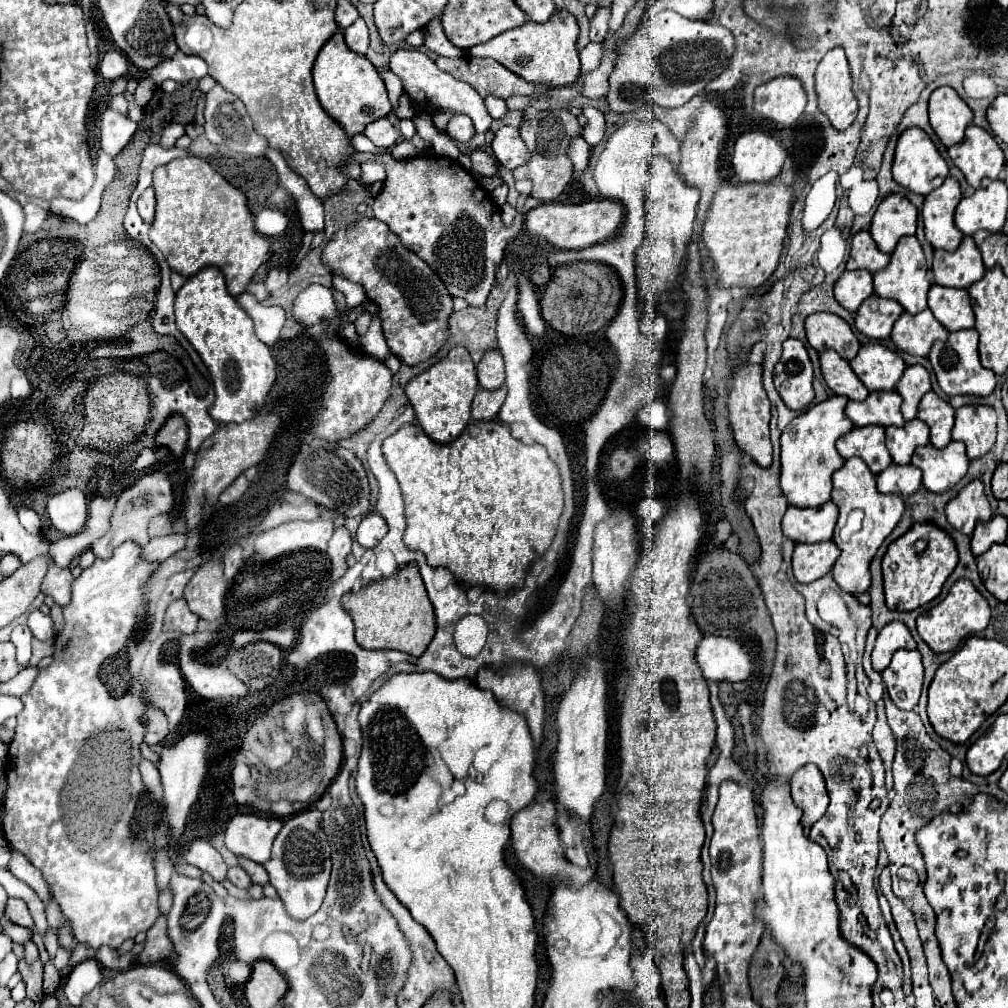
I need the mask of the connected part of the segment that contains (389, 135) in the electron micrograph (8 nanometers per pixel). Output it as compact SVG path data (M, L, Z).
M388 117L384 119L378 119L374 123L370 123L364 131L364 135L378 147L394 147L396 145L396 139L398 139L398 131L396 127L392 125L392 121Z

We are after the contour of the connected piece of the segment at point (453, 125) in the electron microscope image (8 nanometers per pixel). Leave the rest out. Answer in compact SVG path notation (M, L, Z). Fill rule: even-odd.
M458 113L448 121L446 131L458 141L470 141L474 135L474 125L472 125L470 117L466 117L464 113Z

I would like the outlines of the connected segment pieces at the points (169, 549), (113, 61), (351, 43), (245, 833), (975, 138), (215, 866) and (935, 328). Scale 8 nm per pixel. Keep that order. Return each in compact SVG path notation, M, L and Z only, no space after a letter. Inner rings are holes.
M186 535L156 537L156 539L150 539L150 543L146 543L142 547L140 557L150 561L150 563L164 563L168 557L172 557L178 551L182 551L184 545L186 545Z
M108 51L100 63L100 75L104 79L118 79L126 73L126 59L118 51Z
M362 17L344 29L344 39L346 39L346 45L350 51L360 53L360 55L366 53L370 39L368 39L368 27L366 27Z
M236 815L226 829L226 847L234 855L264 863L270 859L272 841L280 829L282 821L276 817L264 819L256 815Z
M976 125L966 127L964 139L948 147L948 155L974 189L978 189L984 177L998 179L1006 165L1000 145L988 131Z
M196 839L196 841L190 845L190 849L188 849L188 853L186 853L186 861L188 861L190 865L198 867L200 871L210 873L214 881L220 881L220 883L228 881L228 877L226 877L228 865L224 863L222 855L220 855L208 841L204 841L204 839Z
M924 309L922 313L916 313L916 315L910 315L904 311L900 319L894 323L890 337L898 349L910 355L928 357L932 343L936 339L946 341L948 331L936 321L930 309Z

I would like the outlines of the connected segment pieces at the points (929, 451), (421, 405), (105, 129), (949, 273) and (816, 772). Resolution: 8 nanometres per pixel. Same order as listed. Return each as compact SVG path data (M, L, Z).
M952 441L944 449L936 449L934 445L916 447L912 455L912 465L920 467L924 477L922 485L932 493L942 493L952 489L968 471L968 455L962 441Z
M454 347L442 361L432 365L428 371L410 379L406 385L406 395L414 407L416 419L426 435L436 443L450 443L460 437L470 421L470 405L478 391L476 367L470 353L462 347Z
M106 107L102 111L102 125L100 125L102 151L106 151L112 157L118 155L130 143L136 129L138 129L138 125L132 119L128 119L126 115Z
M964 235L956 251L950 251L950 253L944 249L934 251L932 273L938 285L968 289L970 283L982 279L984 271L986 267L982 263L980 249L976 247L970 235Z
M804 765L792 775L790 783L794 803L804 811L802 825L808 829L828 809L828 793L824 787L824 777L816 765Z

